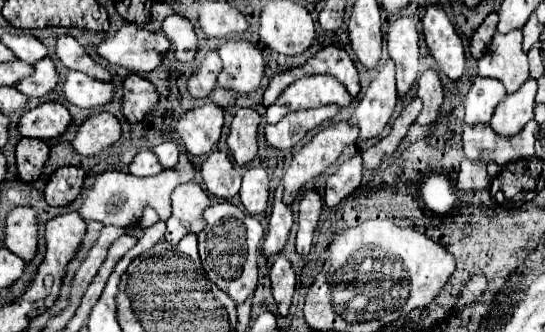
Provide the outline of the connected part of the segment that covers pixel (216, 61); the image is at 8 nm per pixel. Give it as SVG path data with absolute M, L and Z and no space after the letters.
M212 51L202 61L200 71L188 79L188 93L194 99L206 99L214 91L214 87L216 87L218 71L222 71L222 61L220 61L218 53Z

